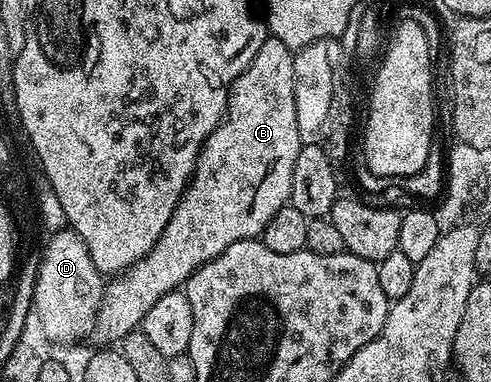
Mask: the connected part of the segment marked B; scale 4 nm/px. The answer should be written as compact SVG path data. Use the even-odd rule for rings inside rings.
M266 38L263 46L259 46L259 54L251 58L247 70L233 80L225 118L206 138L197 156L197 168L181 201L175 206L175 214L171 214L171 222L167 222L163 234L159 234L159 242L155 242L155 246L139 262L132 264L128 272L112 277L104 285L95 325L95 336L99 339L117 342L134 331L147 310L151 310L151 306L155 306L163 294L178 291L191 278L191 274L195 274L195 270L211 262L211 258L223 254L227 246L260 237L267 222L271 222L277 211L289 203L291 174L295 174L295 158L299 158L302 146L299 126L295 123L293 53L294 49L288 48L283 42Z

